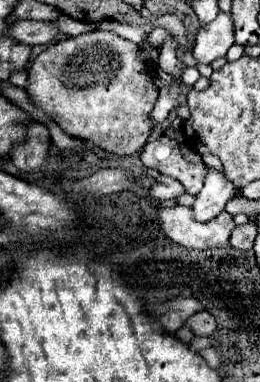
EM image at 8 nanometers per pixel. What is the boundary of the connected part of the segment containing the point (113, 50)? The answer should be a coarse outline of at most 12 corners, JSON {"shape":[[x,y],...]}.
{"shape":[[96,29],[50,45],[24,89],[64,133],[132,155],[154,71]]}

